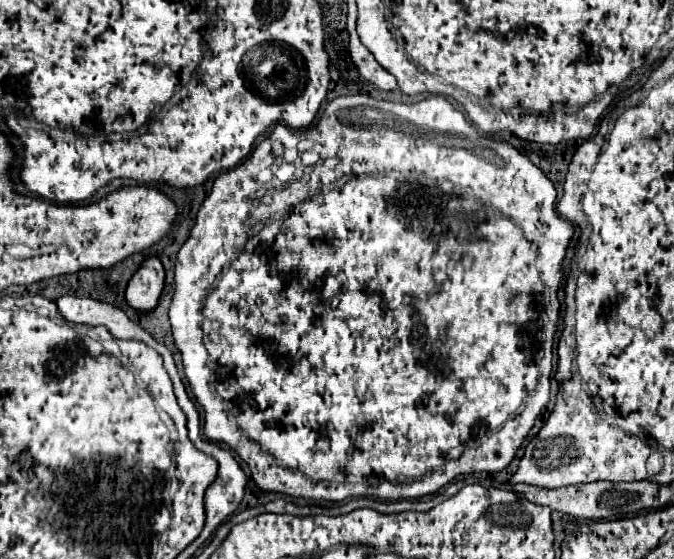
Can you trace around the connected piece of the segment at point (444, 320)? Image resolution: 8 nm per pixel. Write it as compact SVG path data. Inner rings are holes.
M343 96L343 98L335 98L333 102L329 102L327 104L327 110L325 112L337 112L337 116L335 118L329 118L329 116L323 116L321 118L321 142L319 142L319 146L321 146L321 158L325 158L325 160L319 160L317 164L313 164L313 166L303 166L301 162L297 164L297 170L291 170L293 172L293 176L289 174L289 176L285 176L285 170L279 170L279 166L283 164L283 152L287 152L289 148L293 148L293 142L298 142L299 140L303 139L307 135L307 131L305 134L302 134L301 131L290 131L290 128L287 126L277 126L277 130L275 132L271 132L271 136L269 138L265 138L261 144L257 144L255 146L255 150L237 166L237 168L233 168L233 170L227 170L227 172L221 172L221 176L215 180L215 184L213 184L213 190L211 190L211 194L205 198L205 202L201 204L201 210L199 210L199 214L197 214L197 220L195 220L195 226L191 228L191 236L189 236L189 240L181 246L181 250L179 250L179 254L177 254L177 264L175 264L175 294L173 294L173 302L171 302L171 308L169 308L169 320L171 320L171 328L173 328L173 340L175 340L175 344L177 344L177 348L179 348L179 352L181 352L181 356L183 356L183 368L185 368L185 376L187 376L187 380L189 380L189 386L191 386L191 392L195 394L195 398L197 398L197 402L203 406L203 410L205 410L205 424L203 424L203 430L205 430L205 436L211 440L211 442L223 442L223 444L227 444L229 448L233 448L239 456L241 456L241 460L245 460L247 464L249 464L249 468L251 468L251 472L253 472L253 480L255 480L255 484L261 488L261 490L267 490L267 492L281 492L281 494L289 494L289 496L293 496L293 498L309 498L309 500L331 500L331 502L341 502L343 498L347 498L347 496L369 496L369 492L373 492L373 496L375 498L379 498L379 500L389 500L389 502L393 502L393 500L405 500L405 498L417 498L417 492L413 492L413 488L405 488L405 484L379 484L377 488L369 488L369 486L363 486L363 484L353 484L350 482L357 482L357 480L363 480L363 478L371 478L371 476L375 476L375 478L383 478L383 480L389 480L389 482L405 482L405 480L413 480L413 478L421 478L421 476L425 476L427 472L431 472L431 470L435 470L437 466L441 466L441 462L445 462L445 460L451 460L451 458L457 458L457 460L453 460L453 464L445 464L445 468L439 468L437 472L433 472L433 476L425 476L425 482L439 482L441 484L441 488L447 484L447 482L451 482L455 476L459 476L459 474L467 474L467 472L475 472L475 470L487 470L487 472L499 472L499 470L503 470L511 460L513 460L513 456L515 456L515 450L521 446L521 442L523 442L523 438L529 434L529 430L531 430L531 426L533 426L533 422L535 422L535 418L545 410L545 406L547 406L547 402L549 402L549 374L551 374L551 358L553 358L553 354L551 354L551 350L545 350L543 352L543 346L541 346L541 340L539 340L539 332L543 330L543 342L545 342L545 326L547 326L547 316L549 316L549 312L553 312L551 314L551 336L553 336L553 324L557 322L557 318L559 318L559 300L557 300L557 288L559 288L559 284L561 284L561 262L563 262L563 258L565 258L565 250L567 250L567 246L569 246L569 240L571 240L571 236L573 236L573 226L571 226L571 222L569 220L565 220L563 216L559 216L557 214L557 210L555 210L555 196L557 196L557 192L555 192L555 188L553 188L553 182L543 174L543 170L539 170L525 154L521 154L515 146L511 146L509 142L505 142L505 140L499 140L499 138L489 138L494 137L496 134L488 134L485 136L485 132L481 132L481 130L477 130L481 136L473 136L473 138L463 138L463 136L451 136L451 138L447 138L447 136L441 136L441 140L431 140L429 136L421 136L421 134L409 134L409 132L399 132L399 130L391 130L391 128L385 128L385 126L377 126L377 128L373 128L373 120L369 118L369 116L365 116L365 114L361 114L359 110L355 110L355 106L353 106L353 96ZM365 172L389 172L389 174L385 174L385 176L367 176ZM225 266L229 266L229 270L221 276L221 280L217 282L217 276L221 274L221 270L225 268ZM547 288L549 288L549 304L547 304L547 314L545 314L545 294L547 294ZM429 308L433 308L433 312L437 314L441 314L441 316L427 316L427 310ZM209 376L211 376L211 382L213 382L213 386L215 386L215 392L229 404L229 410L231 410L231 414L237 418L237 422L233 420L233 416L229 416L229 412L227 412L227 408L223 406L223 400L219 398L219 396L215 396L213 394L213 388L211 388L211 382L209 382ZM493 432L493 438L489 438L487 440L487 444L485 446L481 446L481 454L483 454L483 458L481 458L481 462L477 462L477 446L485 440L485 436L489 436Z

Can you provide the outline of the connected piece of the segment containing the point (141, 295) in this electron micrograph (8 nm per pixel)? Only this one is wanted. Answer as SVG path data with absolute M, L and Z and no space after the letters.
M147 258L127 284L125 300L137 312L153 312L165 288L165 270L159 258Z

